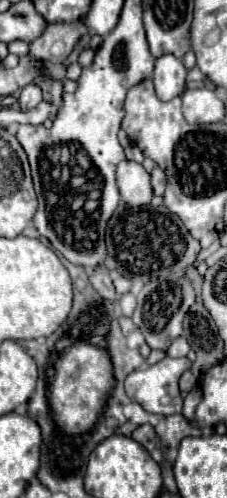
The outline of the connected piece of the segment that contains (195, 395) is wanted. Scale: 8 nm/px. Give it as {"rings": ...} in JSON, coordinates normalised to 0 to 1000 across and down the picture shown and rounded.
{"rings":[[[877,777],[850,781],[806,805],[806,835],[828,843],[855,841],[855,827],[863,813],[881,809],[885,803],[885,785]]]}

